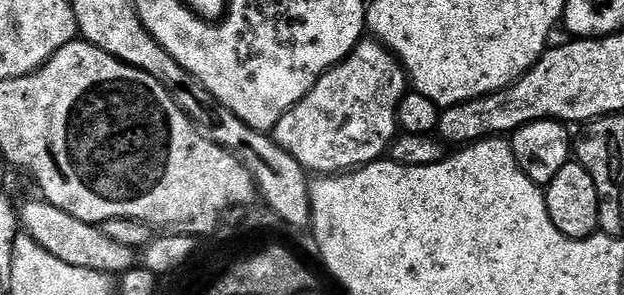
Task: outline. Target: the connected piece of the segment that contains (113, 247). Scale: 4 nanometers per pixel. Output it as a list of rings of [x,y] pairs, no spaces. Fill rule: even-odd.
[[[45,199],[26,201],[20,205],[21,232],[44,247],[49,255],[54,255],[63,263],[73,267],[87,268],[91,271],[121,275],[139,264],[140,257],[132,247],[123,247],[120,243],[108,239],[104,231],[97,225],[90,225],[87,221],[76,219],[68,215],[68,211],[60,211],[60,207],[50,204]]]

